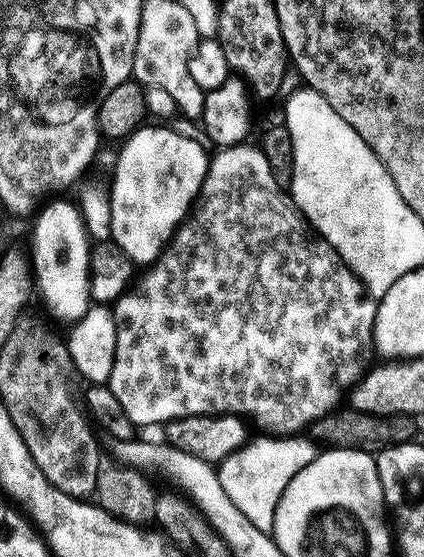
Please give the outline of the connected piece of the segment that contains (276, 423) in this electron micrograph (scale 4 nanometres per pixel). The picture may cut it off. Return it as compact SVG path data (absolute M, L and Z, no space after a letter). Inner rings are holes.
M250 144L227 145L219 148L215 157L213 154L209 158L206 178L192 212L175 229L170 244L145 270L147 273L143 275L142 282L139 285L137 282L113 302L112 312L117 329L115 357L108 386L134 427L161 426L178 417L205 413L232 413L251 422L254 420L262 428L259 430L267 434L298 435L320 420L324 414L335 412L343 404L342 396L345 398L348 391L354 389L371 364L370 353L375 352L374 320L378 314L378 301L366 290L360 278L346 266L338 252L323 237L318 236L317 232L312 231L288 193L276 185L272 168L269 167L268 159L261 148L257 144Z

